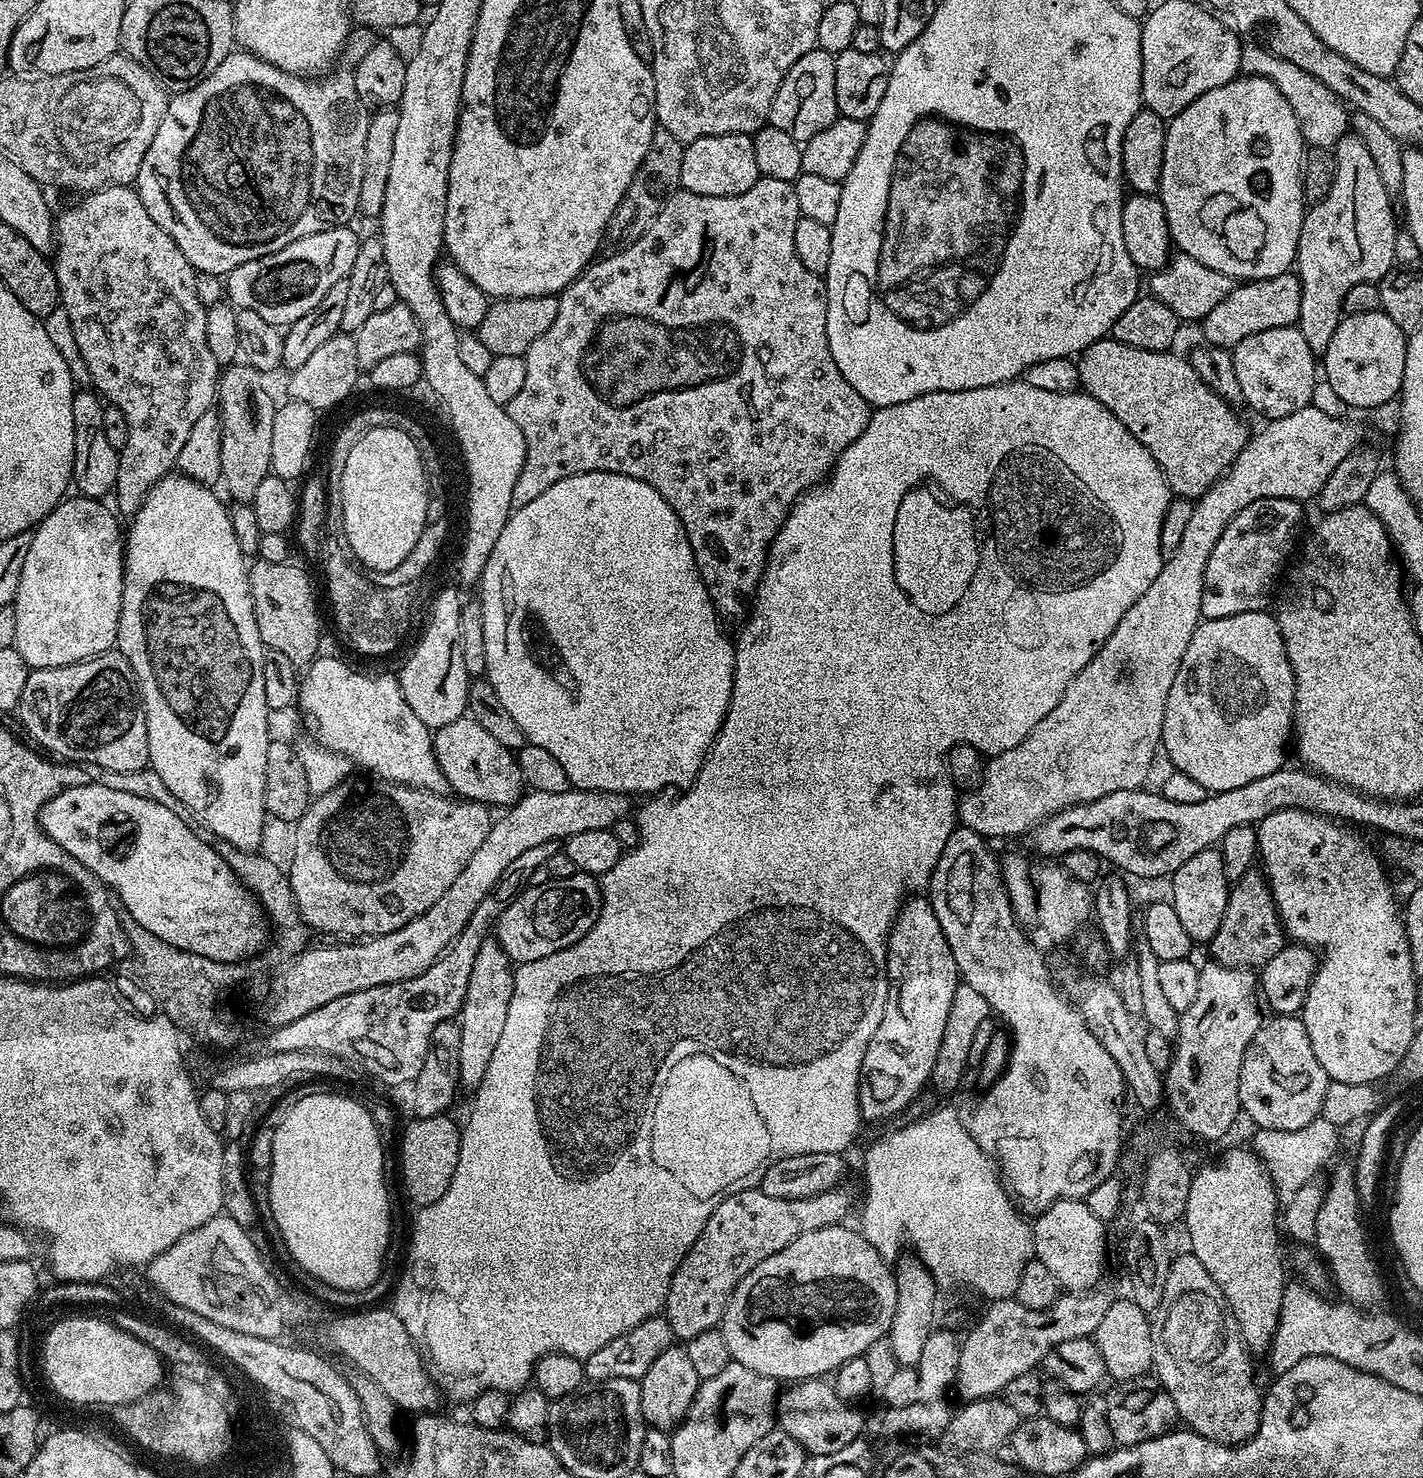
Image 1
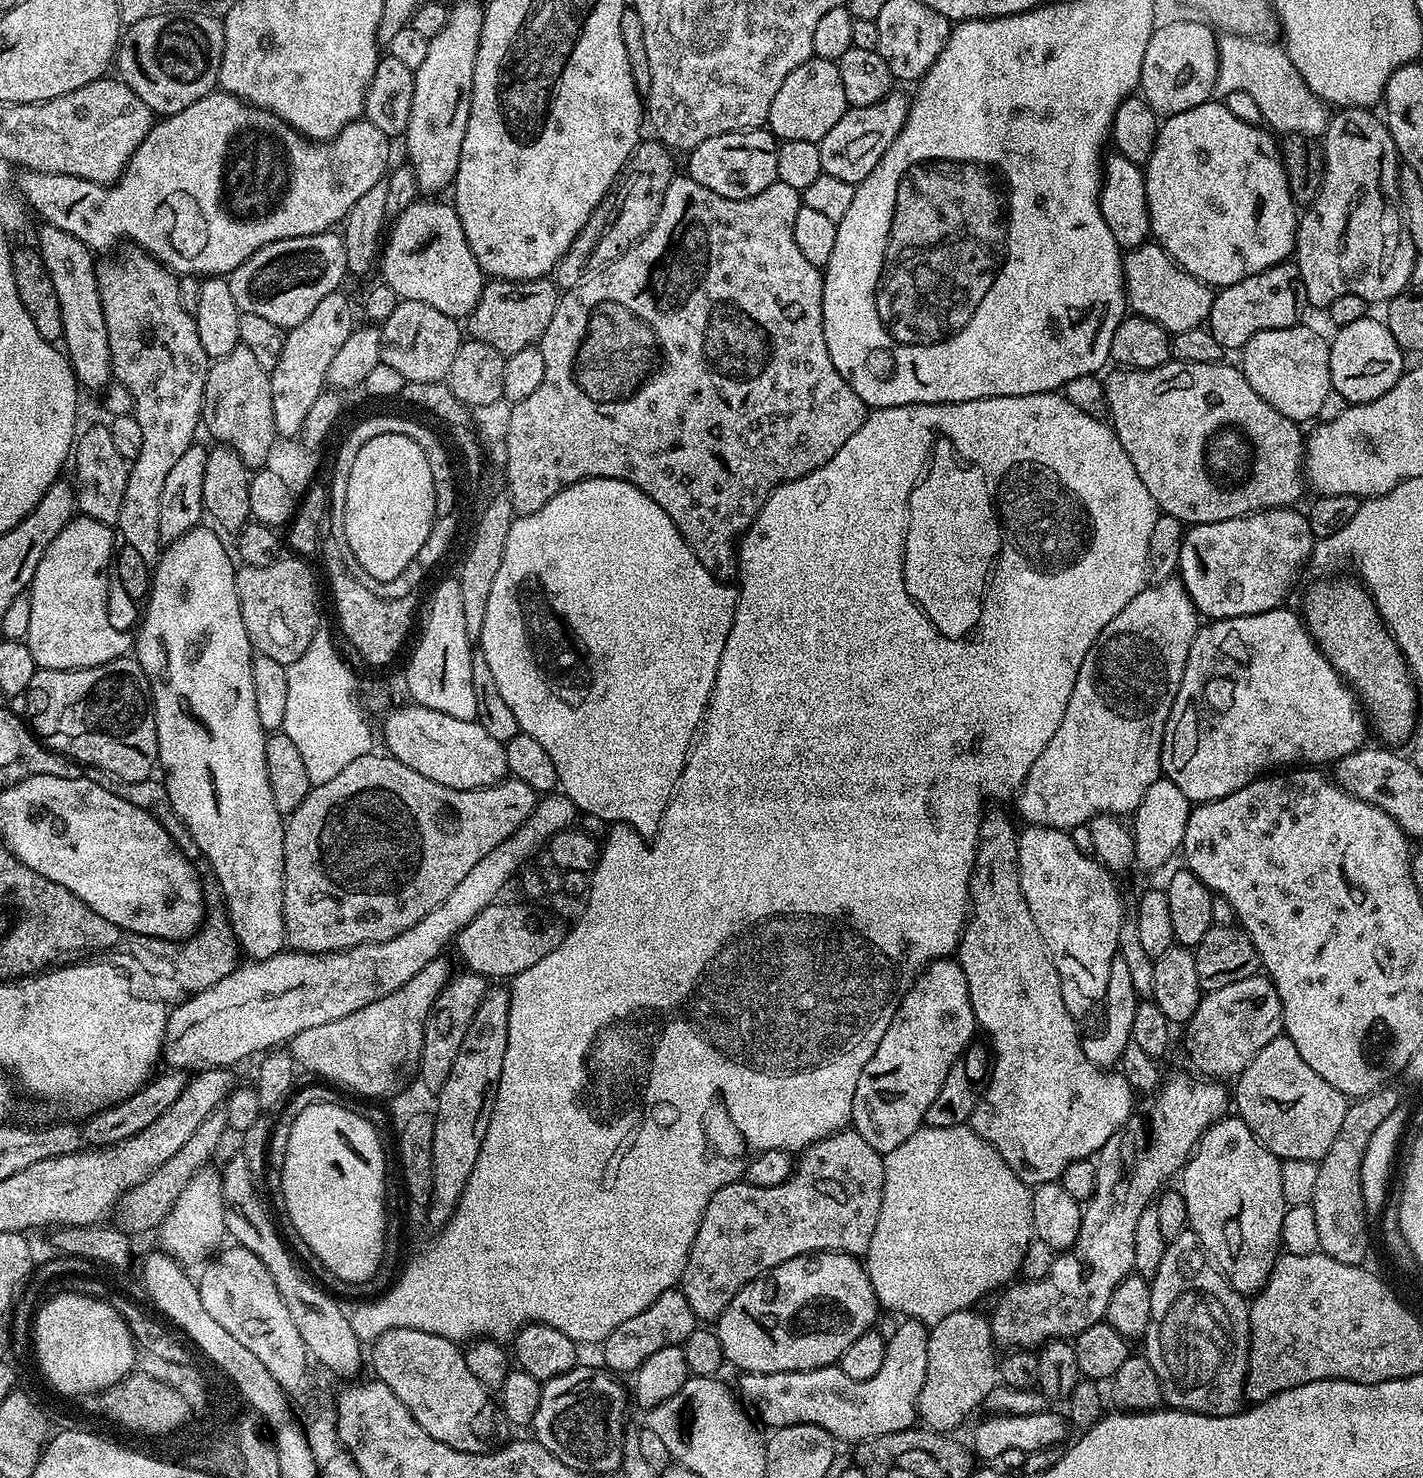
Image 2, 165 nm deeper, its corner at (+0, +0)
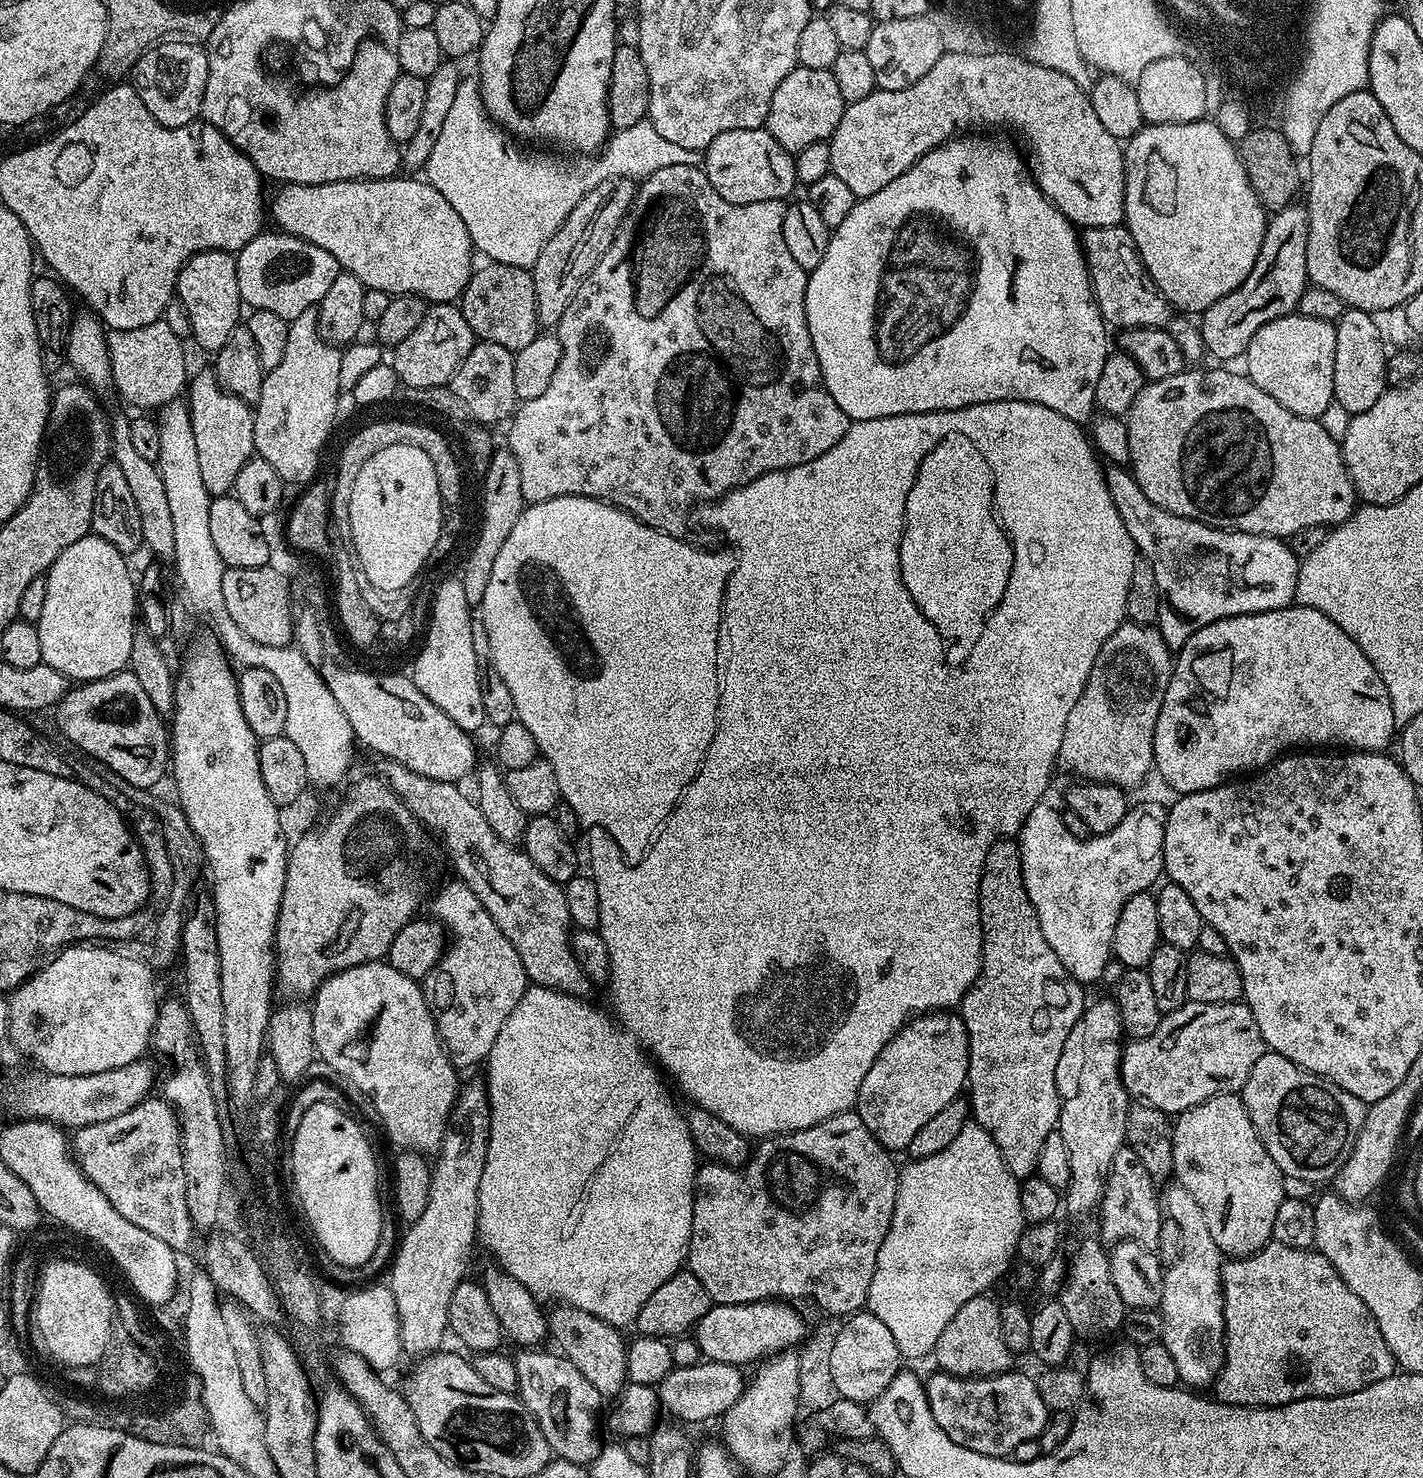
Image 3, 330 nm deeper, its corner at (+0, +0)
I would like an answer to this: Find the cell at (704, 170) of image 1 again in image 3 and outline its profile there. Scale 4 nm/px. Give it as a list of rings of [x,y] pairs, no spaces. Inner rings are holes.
[[[767,127],[726,130],[726,134],[718,134],[718,138],[703,149],[702,167],[710,178],[710,186],[714,186],[726,202],[735,204],[784,200],[798,188],[793,153],[778,146]]]

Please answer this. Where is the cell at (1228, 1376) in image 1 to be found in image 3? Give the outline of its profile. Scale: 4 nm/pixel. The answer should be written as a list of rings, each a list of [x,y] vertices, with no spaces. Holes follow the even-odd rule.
[[[1172,1182],[1162,1192],[1162,1208],[1167,1219],[1173,1220],[1182,1230],[1182,1254],[1178,1254],[1178,1262],[1167,1265],[1162,1286],[1162,1298],[1158,1311],[1162,1318],[1162,1334],[1160,1343],[1170,1350],[1174,1358],[1174,1366],[1178,1370],[1177,1381],[1192,1390],[1204,1390],[1211,1385],[1224,1365],[1224,1299],[1220,1293],[1220,1269],[1222,1253],[1210,1234],[1210,1226],[1206,1226],[1206,1218],[1202,1214],[1198,1202],[1181,1184]]]

